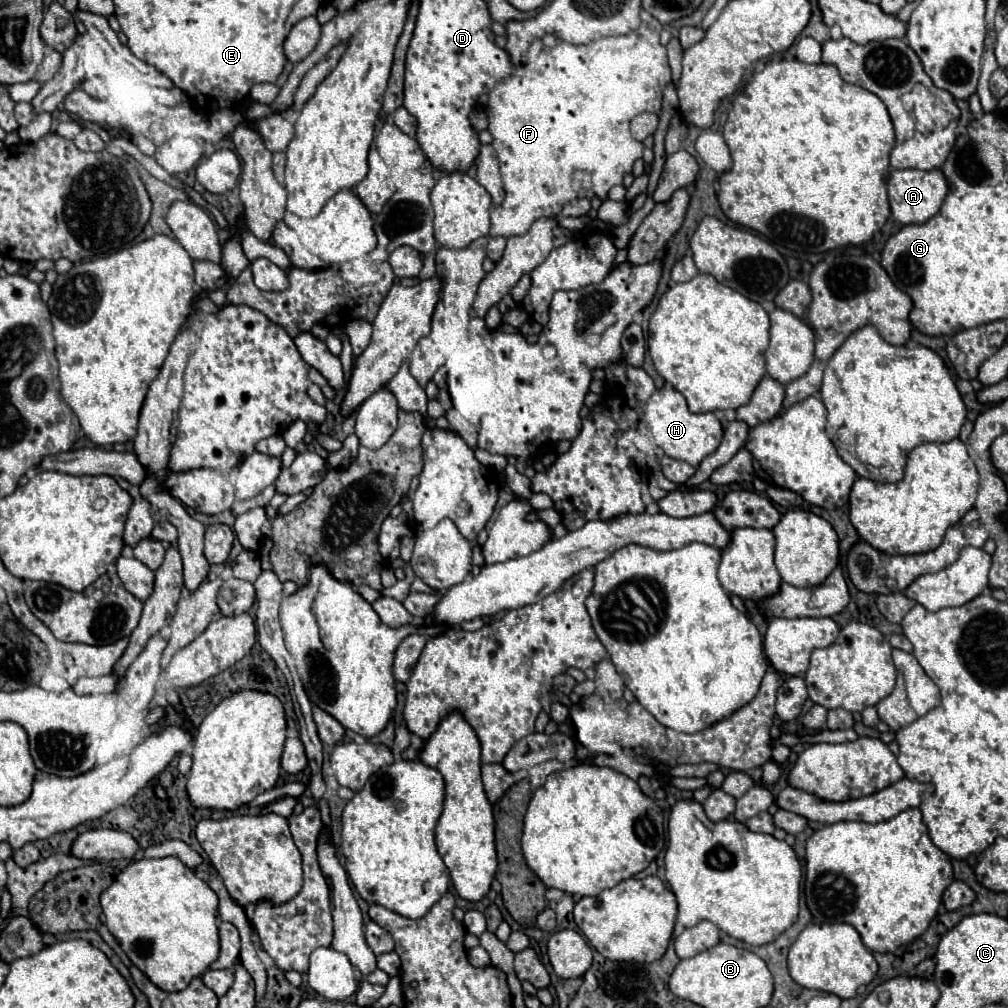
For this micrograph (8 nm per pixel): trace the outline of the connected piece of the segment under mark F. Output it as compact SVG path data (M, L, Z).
M641 6L641 12L639 12L639 28L637 28L637 32L631 32L631 34L625 34L625 36L601 38L601 40L595 40L595 42L591 42L591 44L583 44L583 46L575 46L575 44L569 44L569 42L559 42L555 48L543 48L543 52L541 52L541 54L539 54L539 56L537 56L531 64L527 64L527 66L525 66L525 64L523 64L523 66L517 66L517 68L515 68L515 72L513 72L513 76L511 76L509 80L499 82L499 84L495 86L495 90L491 90L491 92L489 92L489 100L487 100L487 118L489 118L489 128L487 128L487 130L489 130L489 132L491 132L491 136L495 138L495 140L493 140L493 148L495 148L497 158L499 158L499 166L501 166L501 180L503 180L503 188L505 188L505 200L503 200L503 204L501 204L501 206L493 206L493 208L491 208L491 236L503 236L503 238L509 238L509 236L519 236L519 234L525 234L537 218L543 218L543 216L557 216L557 214L561 212L561 208L563 208L569 200L573 200L573 198L595 198L595 196L597 196L597 198L607 198L609 188L611 188L611 186L615 186L615 184L621 184L621 182L623 182L625 174L629 174L629 172L631 172L633 162L635 162L637 158L641 158L641 156L643 156L643 144L631 138L631 134L629 134L629 122L631 122L637 114L641 114L641 112L653 112L653 114L659 114L659 112L661 112L661 96L663 96L663 88L665 88L665 84L667 84L667 82L671 82L671 68L669 68L669 62L667 62L665 46L659 42L659 32L661 32L661 30L663 30L663 26L659 24L659 20L644 12Z

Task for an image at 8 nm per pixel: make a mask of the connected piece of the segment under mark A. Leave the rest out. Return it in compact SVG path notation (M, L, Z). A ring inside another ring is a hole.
M907 168L907 170L891 170L887 190L895 220L899 220L901 224L923 224L939 212L939 206L949 188L947 188L947 178L939 168L935 170Z

